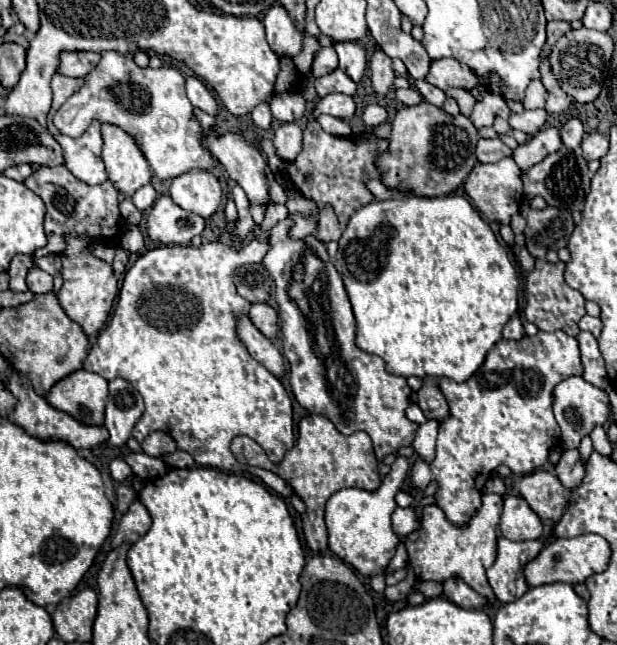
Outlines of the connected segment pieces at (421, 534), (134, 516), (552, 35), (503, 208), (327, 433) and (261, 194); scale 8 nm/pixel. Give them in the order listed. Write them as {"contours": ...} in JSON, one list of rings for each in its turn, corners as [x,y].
{"contours":[[[[483,495],[483,505],[475,513],[475,517],[465,527],[455,527],[445,521],[445,513],[437,509],[437,505],[427,505],[423,511],[423,523],[417,531],[405,537],[405,545],[409,551],[409,563],[421,581],[445,581],[447,577],[463,579],[471,589],[495,601],[495,595],[487,583],[485,571],[493,565],[497,555],[497,525],[503,509],[501,495]]],[[[139,501],[131,503],[129,511],[119,521],[117,533],[111,539],[111,547],[115,549],[115,547],[119,547],[123,543],[139,541],[149,531],[149,525],[151,525],[151,517],[149,517],[147,509]]],[[[549,21],[547,23],[547,43],[543,47],[543,55],[549,57],[551,55],[551,49],[553,49],[553,43],[563,37],[567,31],[569,31],[569,23],[567,21]]],[[[513,157],[501,159],[495,165],[475,165],[465,181],[465,191],[471,197],[475,209],[489,221],[497,221],[501,225],[509,225],[511,215],[519,213],[519,205],[523,199],[523,185],[521,185],[521,169],[513,161]]],[[[309,415],[309,417],[301,419],[299,437],[297,437],[295,445],[285,453],[285,459],[281,465],[273,467],[273,463],[269,461],[269,457],[265,455],[261,445],[257,445],[253,439],[249,439],[245,435],[239,435],[233,439],[231,453],[239,463],[247,463],[253,467],[263,467],[267,471],[273,471],[275,475],[281,475],[281,479],[293,487],[293,491],[307,505],[307,513],[303,515],[303,531],[305,531],[307,545],[315,553],[327,549],[325,521],[323,521],[327,499],[345,487],[375,491],[381,485],[379,461],[377,461],[377,475],[375,475],[375,453],[373,453],[369,435],[365,431],[355,431],[351,435],[343,435],[323,415]]],[[[225,133],[225,135],[205,135],[205,147],[213,153],[213,157],[225,165],[227,173],[231,175],[231,179],[235,179],[243,191],[247,193],[247,199],[251,205],[259,205],[263,209],[267,209],[271,205],[271,197],[269,197],[269,181],[267,181],[267,173],[265,173],[265,167],[267,167],[267,161],[265,157],[259,153],[259,149],[245,141],[241,135],[235,135],[235,133]]]]}

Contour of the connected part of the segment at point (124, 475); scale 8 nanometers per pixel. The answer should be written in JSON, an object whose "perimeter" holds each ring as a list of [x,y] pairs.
{"perimeter":[[[113,459],[109,465],[110,474],[113,475],[115,481],[127,481],[129,477],[133,477],[133,469],[123,461],[123,459]]]}

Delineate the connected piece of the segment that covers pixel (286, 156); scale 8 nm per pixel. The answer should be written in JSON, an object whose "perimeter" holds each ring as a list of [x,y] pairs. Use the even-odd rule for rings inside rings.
{"perimeter":[[[283,123],[273,135],[273,147],[283,161],[293,161],[301,151],[301,127],[297,123]]]}

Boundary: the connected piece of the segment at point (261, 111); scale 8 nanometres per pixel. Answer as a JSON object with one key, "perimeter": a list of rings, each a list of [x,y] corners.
{"perimeter":[[[259,103],[255,109],[253,109],[253,121],[255,121],[255,125],[259,125],[260,129],[267,130],[271,126],[271,119],[273,119],[273,115],[271,115],[271,109],[269,109],[269,103]]]}

